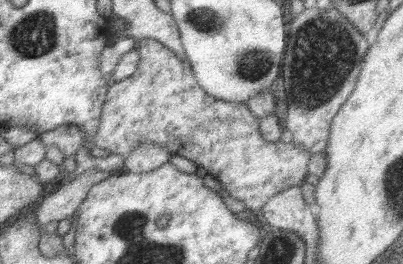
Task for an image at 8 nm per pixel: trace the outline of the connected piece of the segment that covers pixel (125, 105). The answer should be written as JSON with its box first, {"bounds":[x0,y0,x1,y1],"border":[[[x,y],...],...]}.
{"bounds":[96,39,312,215],"border":[[[142,39],[138,43],[138,49],[142,53],[140,69],[132,77],[114,83],[110,89],[96,139],[98,149],[110,151],[110,155],[120,155],[128,161],[140,145],[164,147],[172,155],[180,155],[198,163],[198,169],[204,169],[208,175],[218,179],[232,199],[240,199],[250,211],[258,215],[274,197],[286,193],[290,187],[302,187],[306,183],[306,177],[312,169],[312,153],[308,149],[298,147],[294,143],[270,143],[268,139],[264,139],[264,135],[260,133],[262,121],[256,115],[252,115],[248,105],[226,103],[212,97],[200,85],[192,61],[178,57],[178,53],[162,41]]]}

